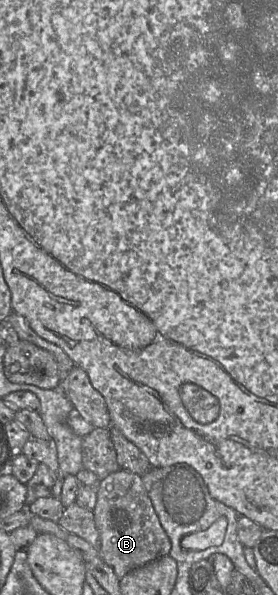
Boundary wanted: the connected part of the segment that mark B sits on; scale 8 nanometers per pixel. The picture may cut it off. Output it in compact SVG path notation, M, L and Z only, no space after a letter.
M120 469L100 481L93 509L100 534L100 557L119 579L130 571L169 554L171 542L162 527L142 477Z

